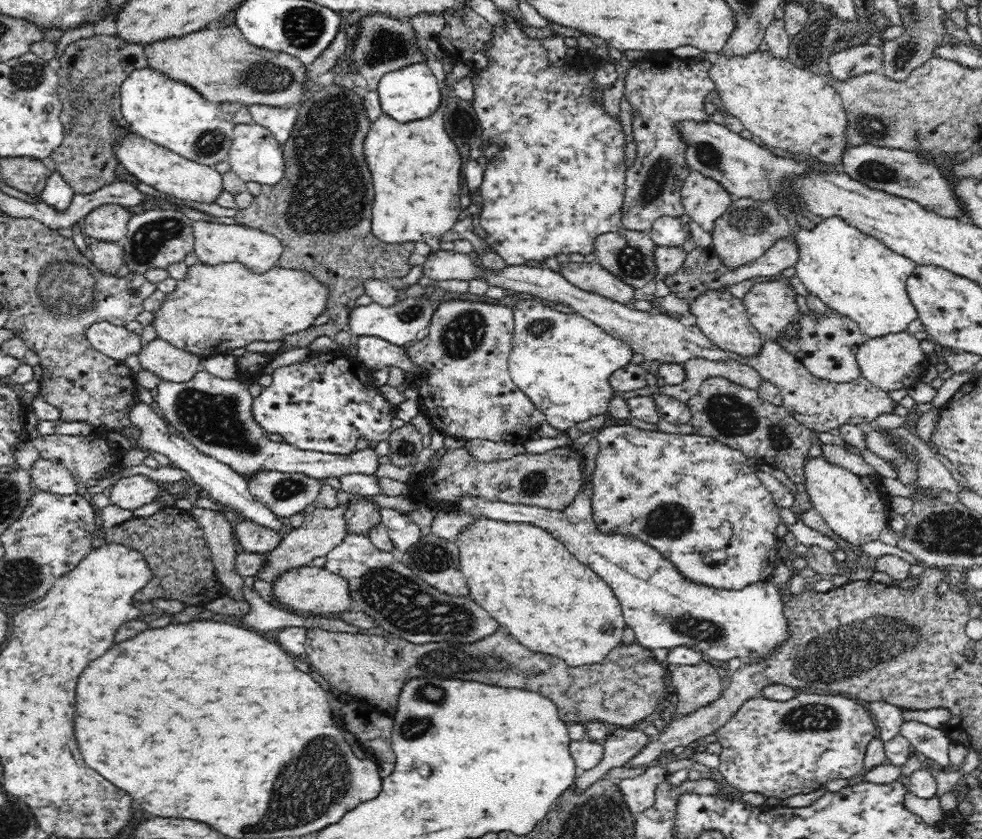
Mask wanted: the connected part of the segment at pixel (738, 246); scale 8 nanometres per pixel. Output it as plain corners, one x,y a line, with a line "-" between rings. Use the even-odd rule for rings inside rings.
751,198
732,199
726,212
716,220
714,230
711,232
711,246
724,258
724,263
732,268
760,258
760,255
770,250
776,242
790,240
792,236
788,220
780,215
775,206

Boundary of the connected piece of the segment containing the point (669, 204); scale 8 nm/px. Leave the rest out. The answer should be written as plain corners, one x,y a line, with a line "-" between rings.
701,55
697,59
682,60
648,60
648,64
636,64
626,71
625,97
634,111
632,123
632,140
636,145
636,156
632,166
627,169
625,180
625,198
622,208
622,228
635,231
649,231
660,217
680,218
686,214
681,201
680,190
688,179
692,169
686,160
688,141
684,139
678,124
682,122
697,122
703,124
710,122
705,110
706,97
711,90
715,90
710,77
710,66
713,55

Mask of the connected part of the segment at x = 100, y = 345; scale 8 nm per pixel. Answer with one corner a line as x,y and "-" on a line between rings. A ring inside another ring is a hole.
106,321
91,324
83,333
94,350
114,360
124,361
142,348
140,336

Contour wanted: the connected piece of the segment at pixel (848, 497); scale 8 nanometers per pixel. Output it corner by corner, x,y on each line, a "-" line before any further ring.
823,456
815,459
809,457
804,464
804,475
813,507
820,512
834,535
857,547
883,536
889,516
886,508
888,497
878,491
879,481
874,476
852,474
845,468
826,462

